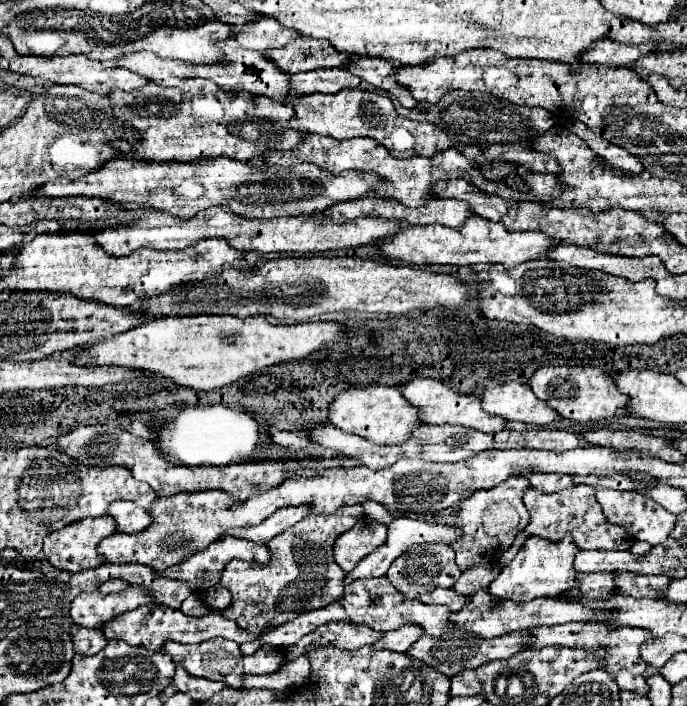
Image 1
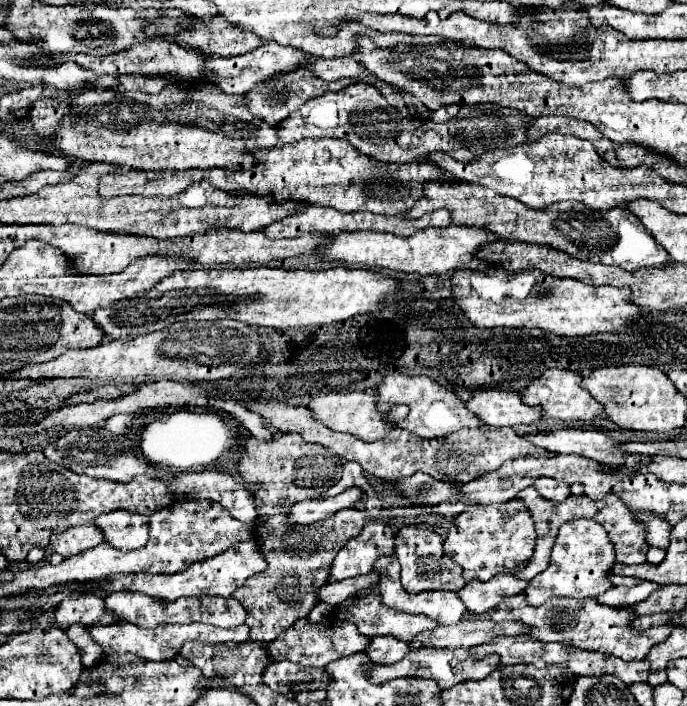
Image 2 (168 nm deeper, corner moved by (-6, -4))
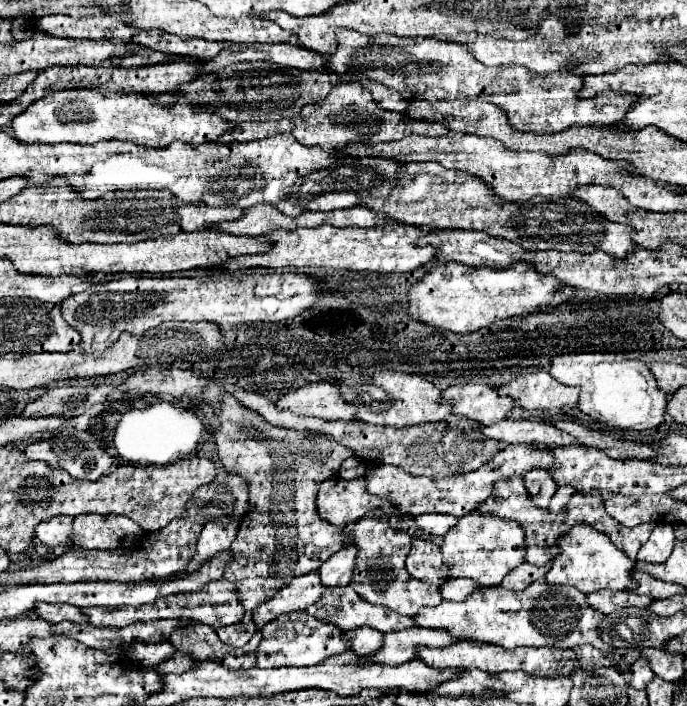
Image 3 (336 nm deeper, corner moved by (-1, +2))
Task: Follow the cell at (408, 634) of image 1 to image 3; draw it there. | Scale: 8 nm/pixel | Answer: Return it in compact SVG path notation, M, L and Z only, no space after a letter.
M355 628L355 630L347 632L347 638L353 640L351 650L361 656L369 656L383 646L383 634L379 630L371 630L371 628Z

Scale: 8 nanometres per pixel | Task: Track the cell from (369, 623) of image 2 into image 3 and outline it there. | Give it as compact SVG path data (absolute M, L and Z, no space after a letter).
M351 586L327 588L323 592L323 596L317 600L317 604L311 604L311 608L307 608L307 612L311 616L315 616L317 620L325 620L325 622L331 622L331 624L339 624L339 628L343 628L345 632L347 630L353 630L353 628L359 628L359 626L369 626L369 628L375 628L375 630L387 634L387 632L399 632L403 628L415 626L415 622L409 616L399 616L397 612L389 612L383 606L369 604L367 600L363 600L361 596L357 596L357 592Z

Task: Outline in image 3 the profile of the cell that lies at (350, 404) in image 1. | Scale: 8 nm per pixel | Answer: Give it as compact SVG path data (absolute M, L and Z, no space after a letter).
M311 382L299 390L283 396L277 402L279 408L289 408L299 416L313 416L321 420L357 420L357 406L341 396L337 384Z

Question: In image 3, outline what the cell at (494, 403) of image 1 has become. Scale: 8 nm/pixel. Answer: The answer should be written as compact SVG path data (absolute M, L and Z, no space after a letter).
M461 384L443 390L443 400L453 402L453 412L469 420L491 426L513 410L513 400L509 396L497 394L495 388L485 384Z

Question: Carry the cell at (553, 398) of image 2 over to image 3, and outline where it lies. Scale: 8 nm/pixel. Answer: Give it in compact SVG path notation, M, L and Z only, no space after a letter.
M547 370L519 376L509 384L497 388L497 392L501 396L511 396L525 410L575 408L579 400L579 388L559 384Z

